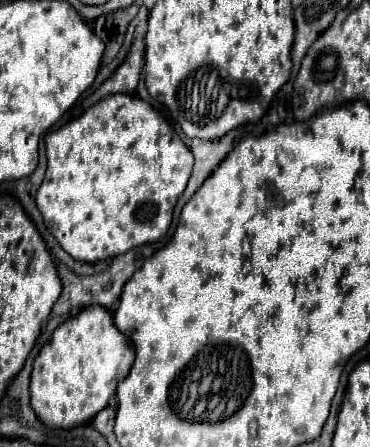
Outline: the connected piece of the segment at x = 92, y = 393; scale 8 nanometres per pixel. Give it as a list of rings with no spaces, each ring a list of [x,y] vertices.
[[[93,305],[89,309],[83,309],[79,315],[69,317],[65,323],[61,323],[53,337],[51,345],[45,345],[41,353],[35,359],[33,373],[31,373],[31,407],[35,415],[53,429],[73,429],[79,425],[89,423],[101,409],[107,407],[111,395],[115,393],[119,381],[123,381],[135,361],[135,345],[133,341],[123,335],[111,319],[111,313],[107,309],[101,309],[99,305]]]

